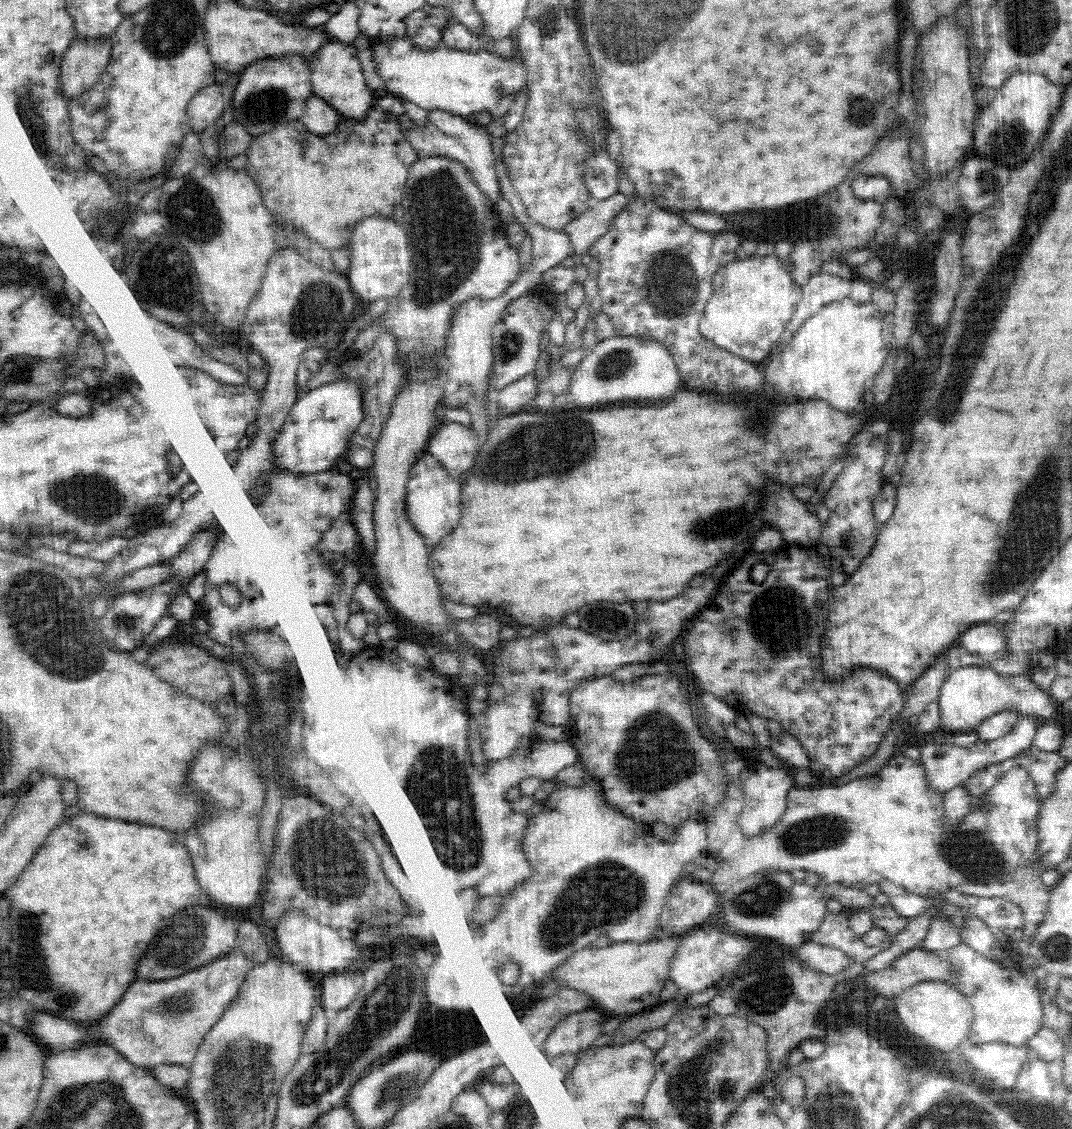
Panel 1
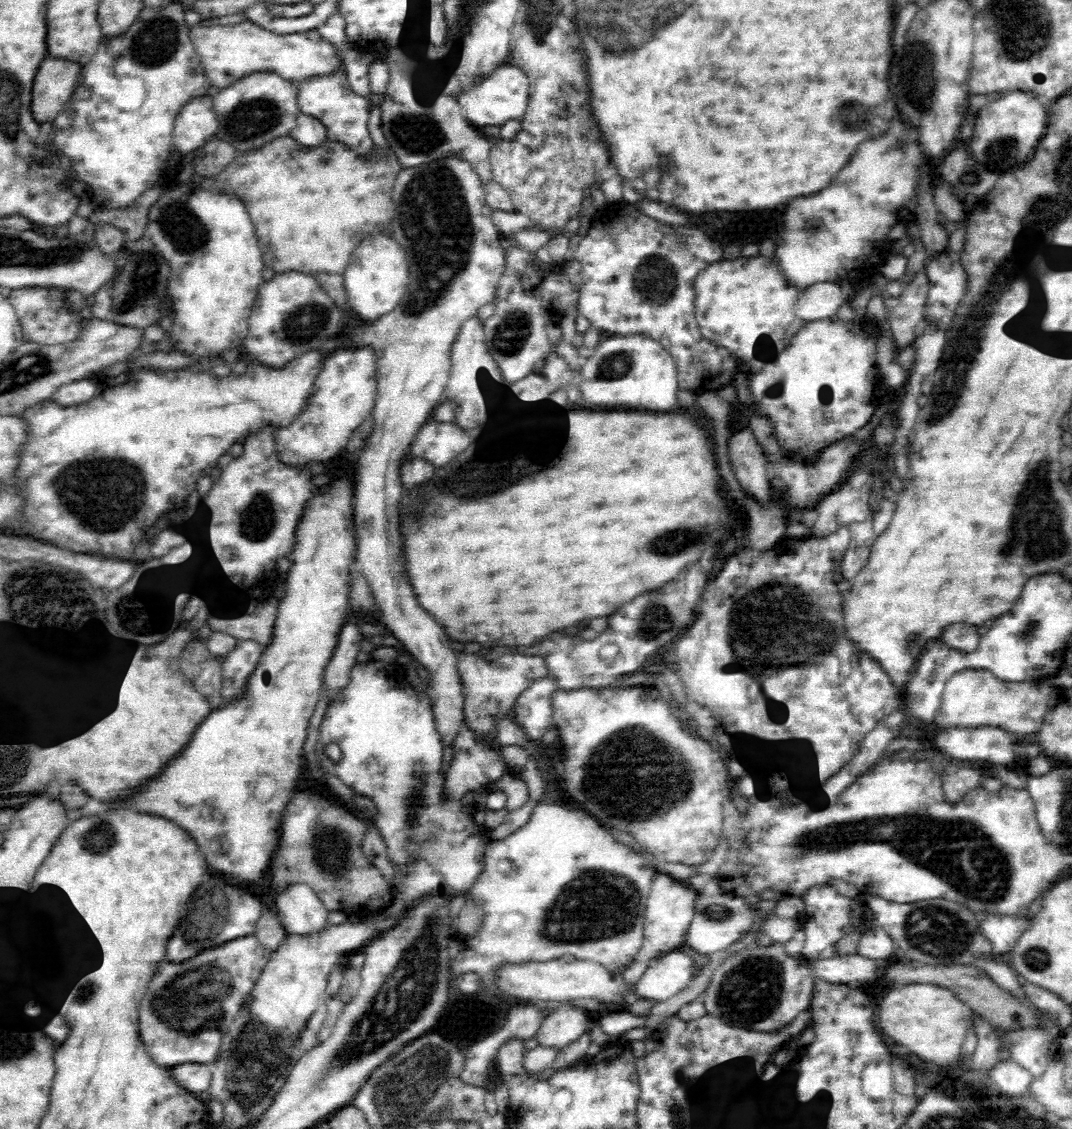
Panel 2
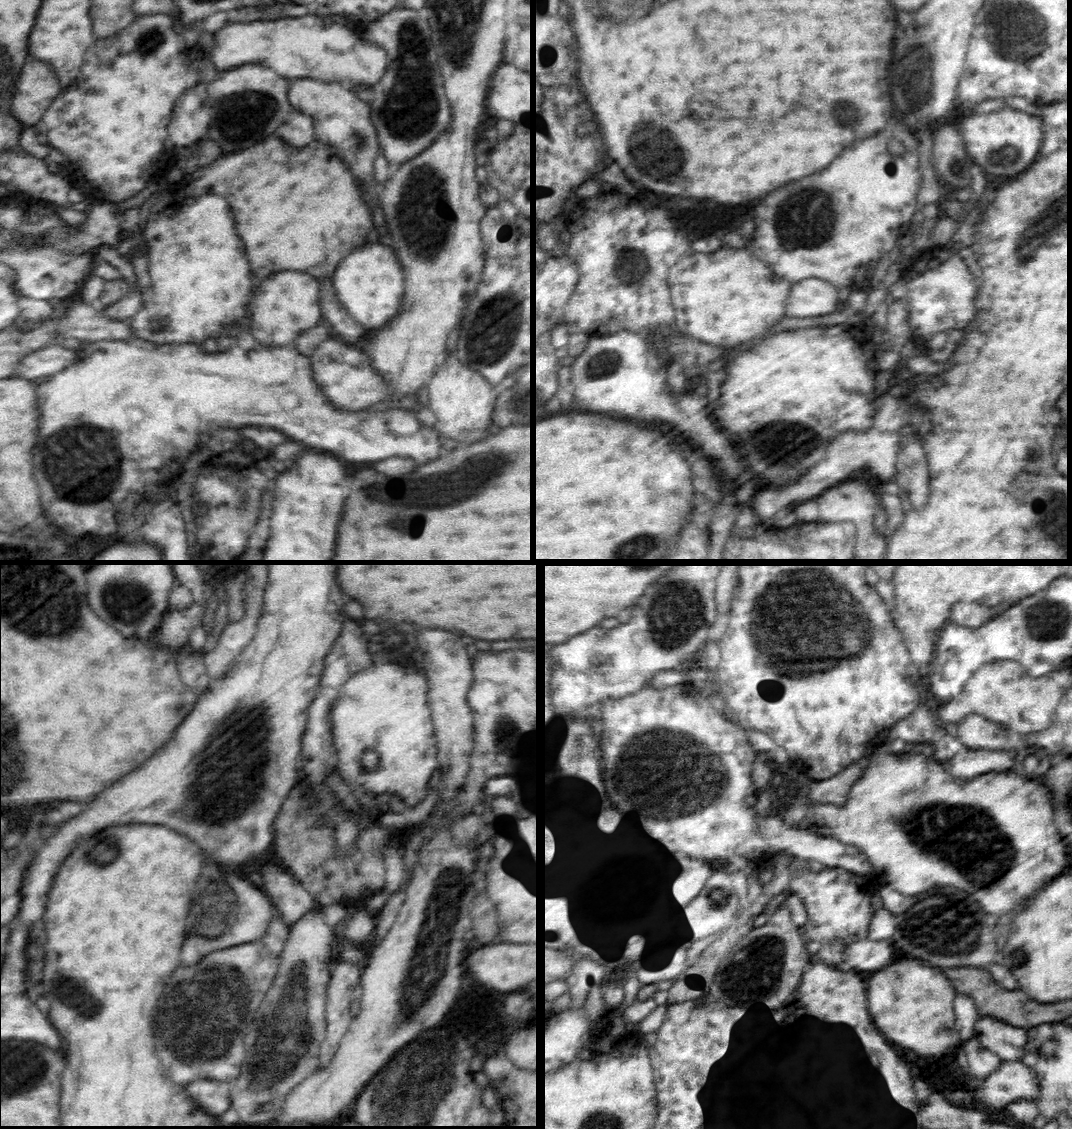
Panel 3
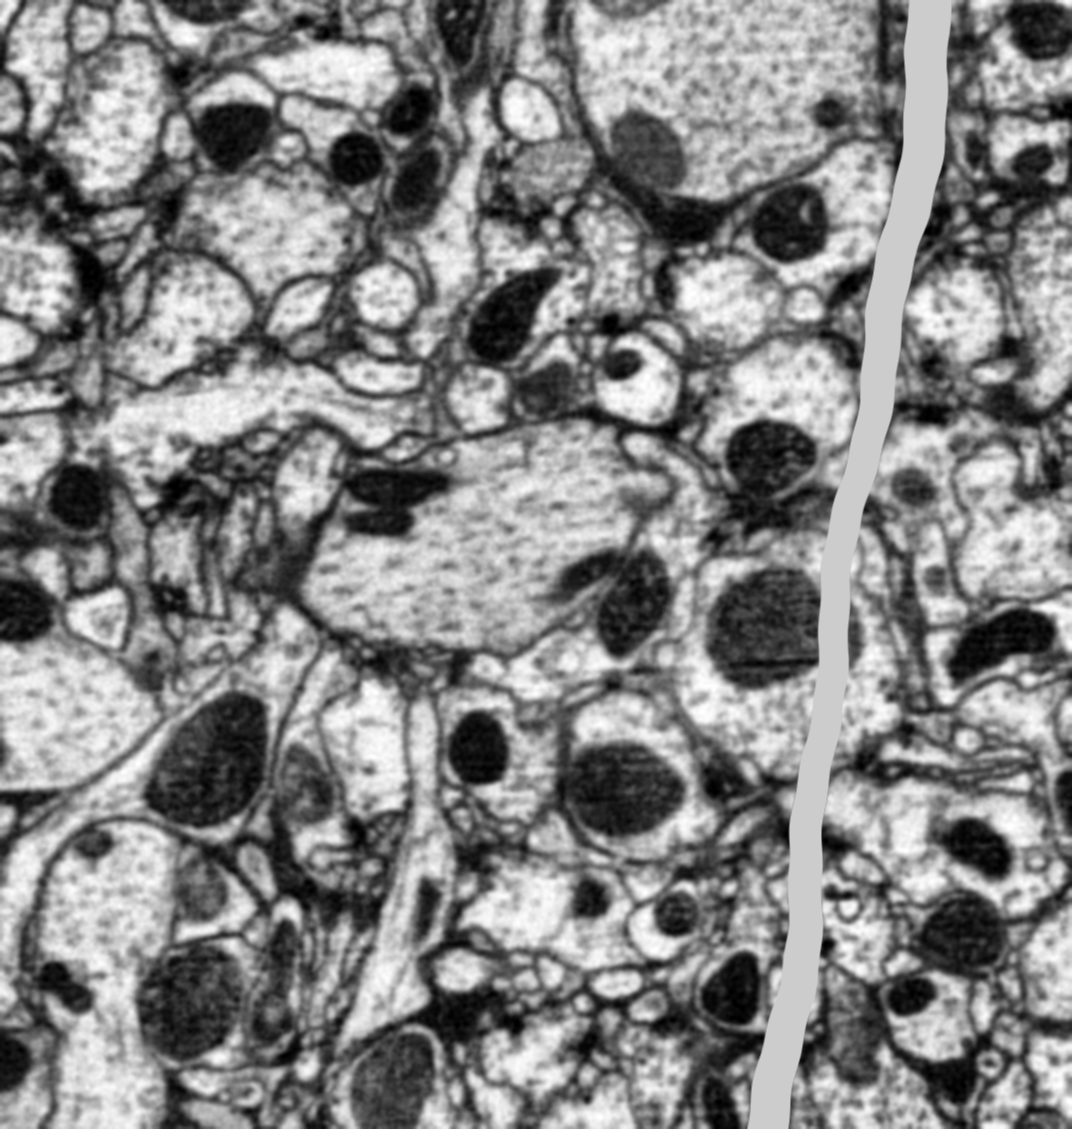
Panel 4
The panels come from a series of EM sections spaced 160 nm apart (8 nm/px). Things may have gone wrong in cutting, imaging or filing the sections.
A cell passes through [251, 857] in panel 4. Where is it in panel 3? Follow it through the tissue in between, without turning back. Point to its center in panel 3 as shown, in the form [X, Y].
[292, 901]

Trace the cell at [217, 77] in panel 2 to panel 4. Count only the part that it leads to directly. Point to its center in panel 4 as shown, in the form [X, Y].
[362, 75]

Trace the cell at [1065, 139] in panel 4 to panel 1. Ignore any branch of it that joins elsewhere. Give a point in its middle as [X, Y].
[1007, 133]

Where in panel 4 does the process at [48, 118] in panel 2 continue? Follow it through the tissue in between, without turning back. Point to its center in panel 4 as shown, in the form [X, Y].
[3, 111]

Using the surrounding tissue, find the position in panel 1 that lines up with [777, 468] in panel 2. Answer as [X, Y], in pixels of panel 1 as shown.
[783, 465]

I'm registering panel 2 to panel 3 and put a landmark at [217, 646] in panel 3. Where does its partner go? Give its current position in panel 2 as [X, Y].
[224, 659]

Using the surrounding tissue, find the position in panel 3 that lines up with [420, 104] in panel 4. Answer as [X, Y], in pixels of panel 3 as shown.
[418, 91]

